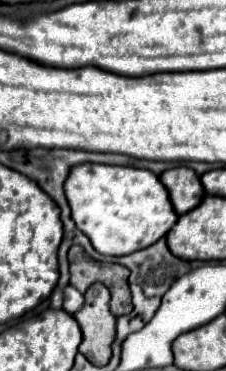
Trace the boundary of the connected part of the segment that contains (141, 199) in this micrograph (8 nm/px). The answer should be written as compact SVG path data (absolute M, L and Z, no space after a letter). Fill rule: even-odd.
M79 164L73 166L63 188L73 222L91 240L93 248L105 256L123 256L155 244L177 222L167 190L159 176L151 170L109 164Z

